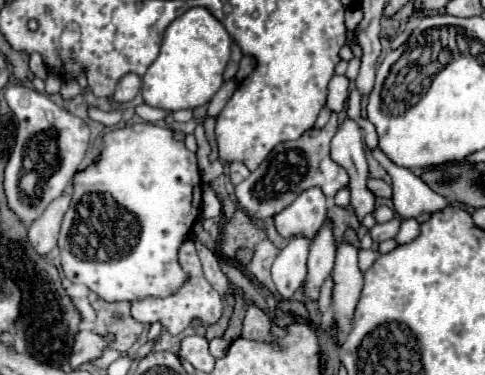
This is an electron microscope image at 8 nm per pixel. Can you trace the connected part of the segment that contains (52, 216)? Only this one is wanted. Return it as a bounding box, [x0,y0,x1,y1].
[28,194,70,256]

